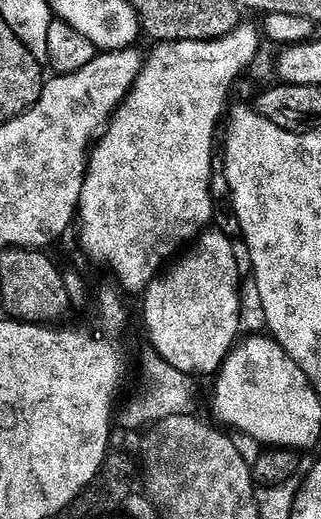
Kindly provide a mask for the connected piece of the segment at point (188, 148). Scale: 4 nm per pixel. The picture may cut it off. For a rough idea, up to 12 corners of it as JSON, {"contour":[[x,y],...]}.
{"contour":[[262,33],[164,39],[90,150],[85,255],[143,294],[213,224]]}

